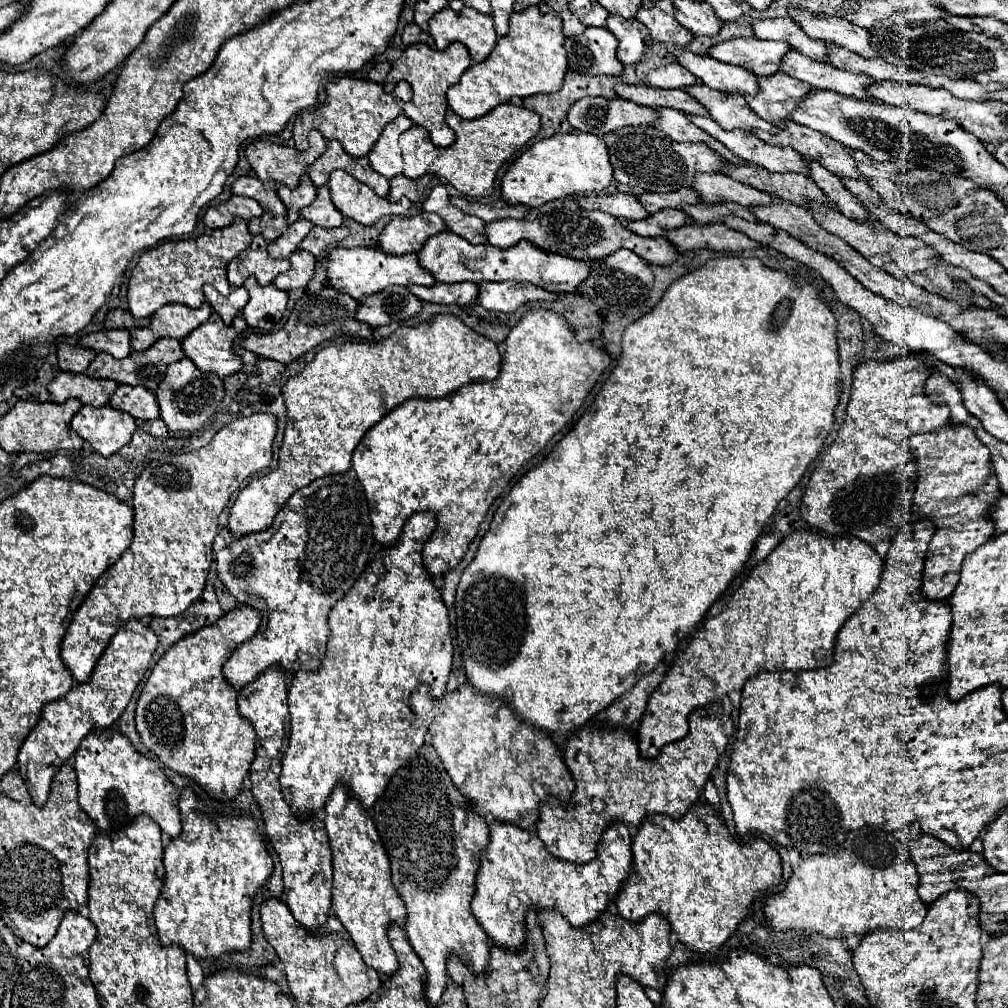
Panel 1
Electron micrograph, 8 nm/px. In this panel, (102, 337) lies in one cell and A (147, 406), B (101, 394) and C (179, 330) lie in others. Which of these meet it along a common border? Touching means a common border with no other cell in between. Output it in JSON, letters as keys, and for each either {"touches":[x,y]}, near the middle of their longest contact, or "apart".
{"A":"apart","B":"apart","C":{"touches":[130,341]}}

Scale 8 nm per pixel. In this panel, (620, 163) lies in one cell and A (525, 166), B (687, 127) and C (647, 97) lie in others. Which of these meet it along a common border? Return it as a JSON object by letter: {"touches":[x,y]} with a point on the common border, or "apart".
{"A":{"touches":[609,157]},"B":{"touches":[688,142]},"C":"apart"}

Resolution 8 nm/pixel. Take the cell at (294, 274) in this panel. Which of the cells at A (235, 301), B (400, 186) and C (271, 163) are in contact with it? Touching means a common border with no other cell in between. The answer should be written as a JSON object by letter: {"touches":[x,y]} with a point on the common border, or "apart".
{"A":"apart","B":"apart","C":"apart"}

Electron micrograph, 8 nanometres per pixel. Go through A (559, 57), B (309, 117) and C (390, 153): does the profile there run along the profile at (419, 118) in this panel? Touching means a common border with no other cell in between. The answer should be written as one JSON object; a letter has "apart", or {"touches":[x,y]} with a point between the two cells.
{"A":{"touches":[453,85]},"B":{"touches":[385,90]},"C":{"touches":[408,117]}}

